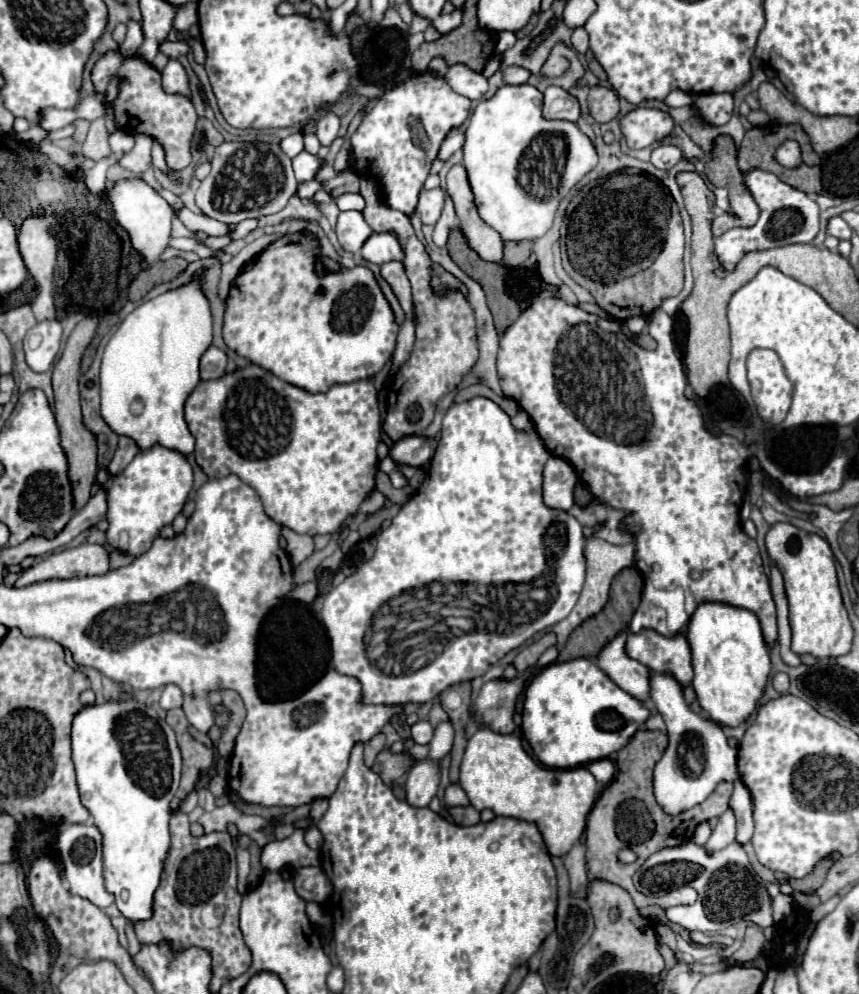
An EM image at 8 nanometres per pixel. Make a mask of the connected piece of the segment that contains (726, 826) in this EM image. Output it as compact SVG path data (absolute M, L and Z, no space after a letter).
M728 809L728 811L720 817L720 821L718 821L716 829L712 831L710 839L706 841L704 849L706 849L708 855L712 855L714 851L720 851L720 849L724 849L726 845L730 845L734 839L736 839L736 821L734 821L732 811Z

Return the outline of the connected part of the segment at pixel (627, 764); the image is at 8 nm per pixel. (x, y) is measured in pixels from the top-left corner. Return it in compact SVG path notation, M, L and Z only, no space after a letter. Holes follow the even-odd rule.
M638 731L632 737L632 741L618 753L618 765L622 765L622 767L618 769L616 779L604 789L604 793L600 795L600 799L596 801L594 809L588 815L588 827L586 827L588 879L590 881L604 879L604 881L612 881L612 883L624 887L632 895L638 909L648 907L648 905L660 905L662 909L668 909L672 905L692 905L696 901L698 893L692 887L676 889L676 891L670 891L662 897L650 899L634 887L632 875L636 873L636 869L640 869L640 865L652 853L658 853L660 849L666 849L666 847L682 845L686 841L686 835L688 835L688 839L692 839L698 823L710 821L712 817L720 817L728 809L728 799L732 795L732 783L722 781L712 791L708 801L704 801L704 805L696 805L692 809L686 809L684 813L678 813L676 817L668 817L668 813L664 813L664 809L660 809L660 805L656 805L654 791L652 791L652 771L654 771L654 765L664 755L666 747L668 747L668 737L664 733L660 733L660 731ZM622 847L636 849L636 855L638 855L636 863L624 865L616 859L616 853Z

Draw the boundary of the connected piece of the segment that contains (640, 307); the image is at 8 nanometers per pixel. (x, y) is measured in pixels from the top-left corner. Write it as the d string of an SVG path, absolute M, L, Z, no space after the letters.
M672 211L672 217L668 221L668 237L666 237L666 243L664 243L664 249L660 251L660 255L656 257L656 261L632 275L632 277L626 277L624 281L616 281L616 285L600 285L596 281L588 281L588 277L584 277L582 273L574 275L572 279L582 285L584 289L588 289L592 293L592 297L596 299L596 303L606 311L610 313L614 319L628 319L628 317L634 317L634 315L640 315L640 317L646 317L650 315L654 309L658 309L664 299L668 297L674 297L682 291L684 286L684 230L682 221L680 221L680 215Z

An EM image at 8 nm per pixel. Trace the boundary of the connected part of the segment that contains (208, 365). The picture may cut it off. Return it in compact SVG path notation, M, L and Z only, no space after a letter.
M208 347L208 351L202 355L200 359L200 377L204 381L210 381L210 379L218 379L224 375L224 369L226 369L226 353L218 347Z

